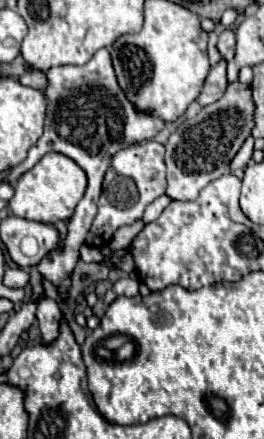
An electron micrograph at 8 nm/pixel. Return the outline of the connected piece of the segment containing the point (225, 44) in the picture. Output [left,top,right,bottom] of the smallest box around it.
[216,30,234,62]

